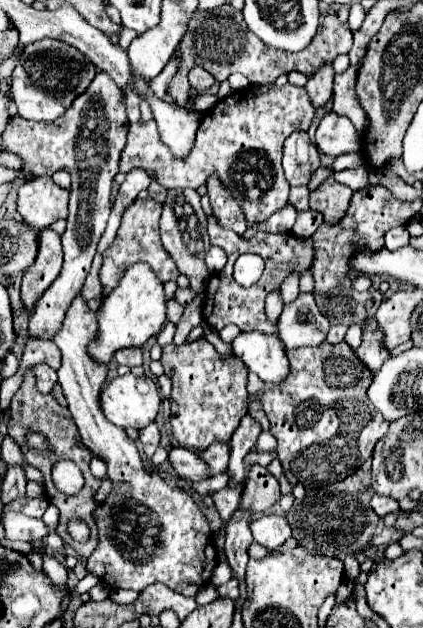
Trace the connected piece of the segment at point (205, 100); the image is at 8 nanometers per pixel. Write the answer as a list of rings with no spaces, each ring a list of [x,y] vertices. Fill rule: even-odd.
[[[204,92],[204,94],[198,94],[198,96],[194,96],[194,108],[198,110],[198,112],[206,112],[206,110],[210,110],[214,104],[216,104],[216,96],[212,96],[210,92]]]

